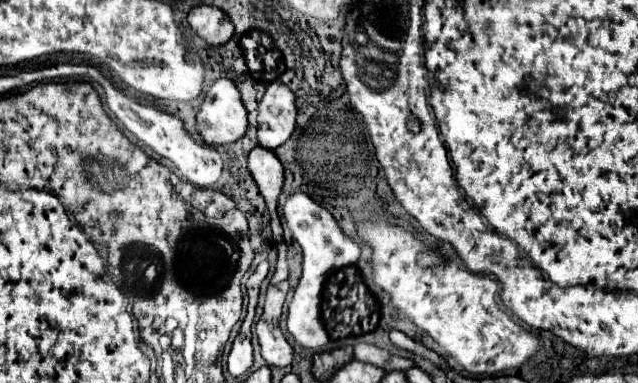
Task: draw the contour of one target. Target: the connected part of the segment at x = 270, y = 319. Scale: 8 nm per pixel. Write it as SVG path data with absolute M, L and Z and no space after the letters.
M289 282L269 286L263 316L257 322L261 354L269 366L289 366L293 358L293 348L279 328L279 318L281 318L285 296L287 296L287 288L289 288Z

